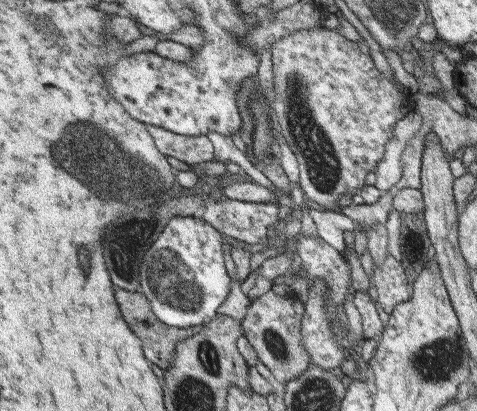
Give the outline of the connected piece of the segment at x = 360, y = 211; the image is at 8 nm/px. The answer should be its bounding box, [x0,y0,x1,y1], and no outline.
[340,196,392,230]

